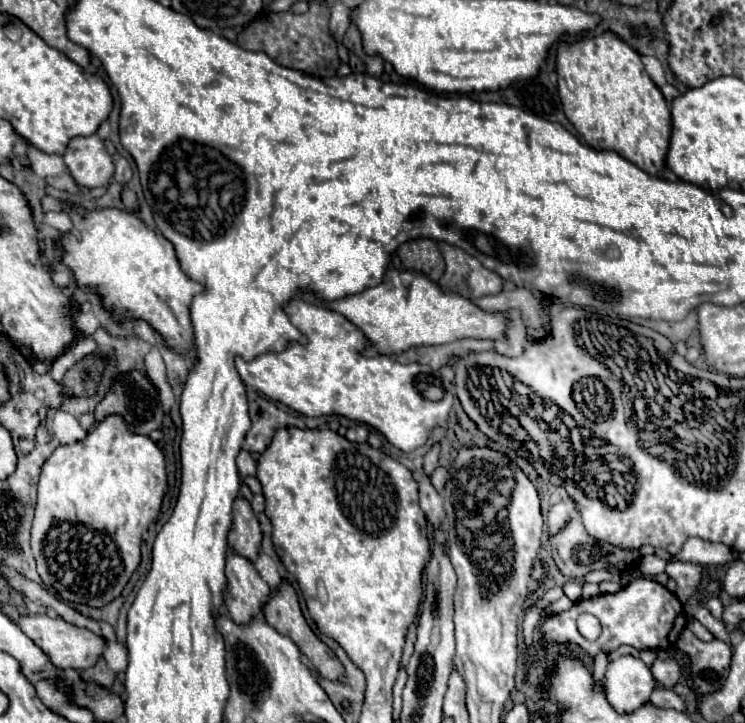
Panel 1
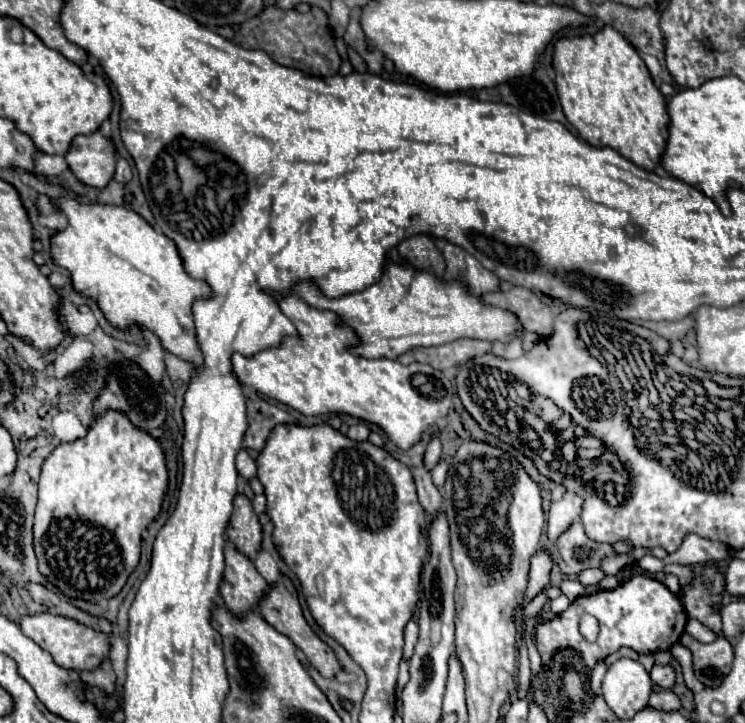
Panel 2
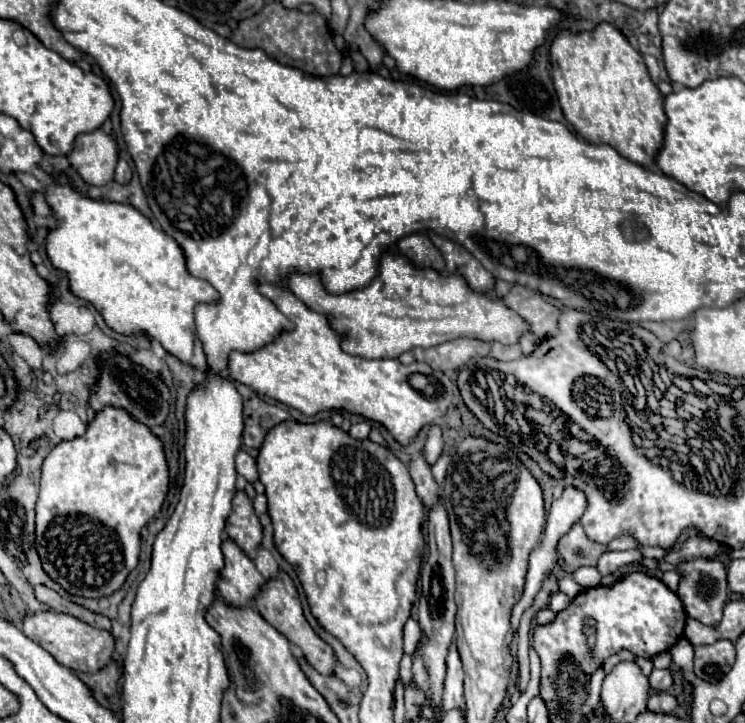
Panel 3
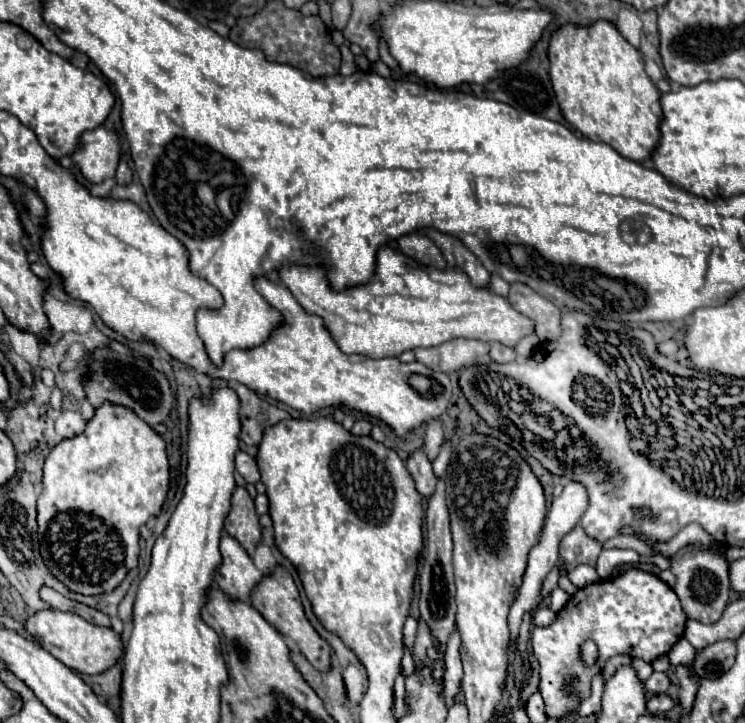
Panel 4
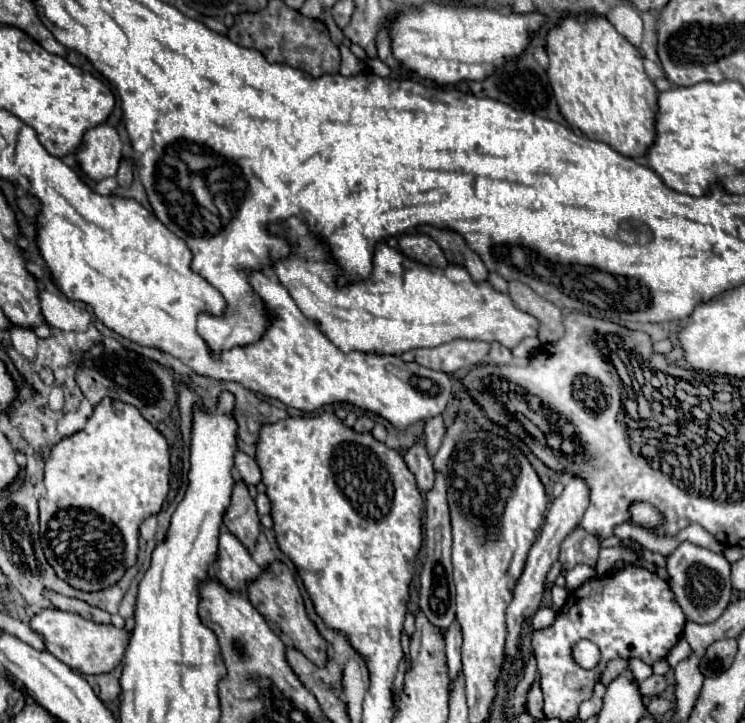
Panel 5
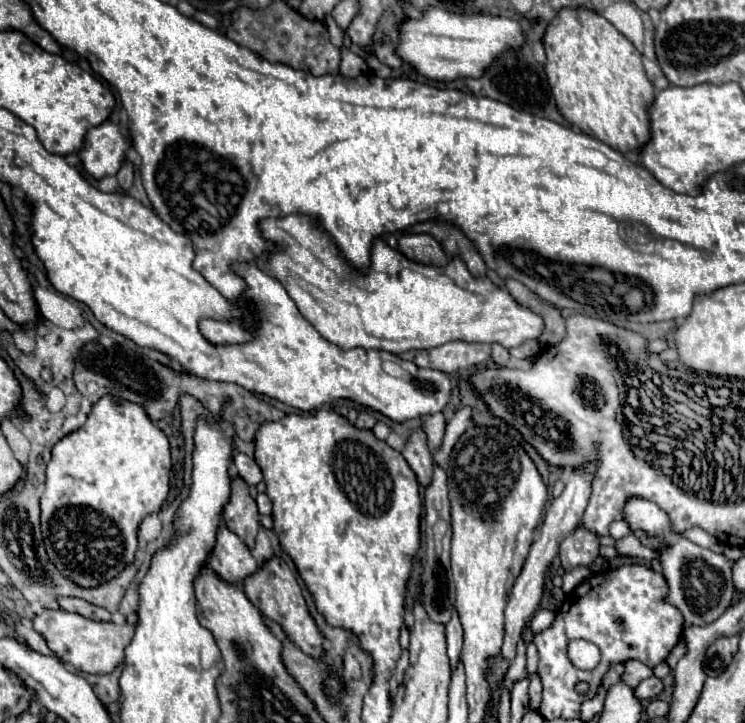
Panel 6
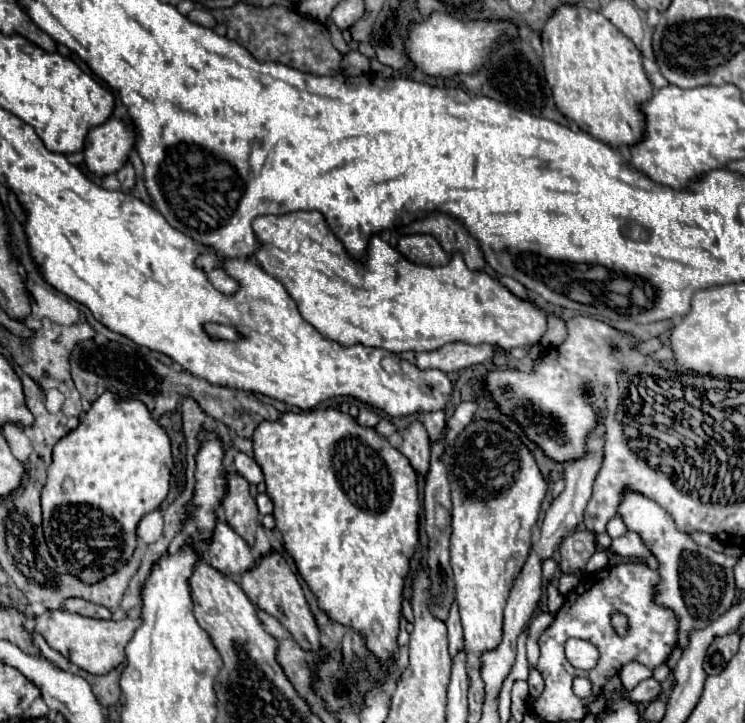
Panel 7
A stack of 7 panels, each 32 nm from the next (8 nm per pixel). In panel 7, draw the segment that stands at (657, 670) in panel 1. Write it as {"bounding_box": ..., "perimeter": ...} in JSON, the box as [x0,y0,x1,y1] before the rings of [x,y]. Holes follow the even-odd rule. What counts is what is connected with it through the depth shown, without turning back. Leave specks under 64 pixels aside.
{"bounding_box":[628,678,660,704],"perimeter":[[[648,678],[648,680],[640,682],[634,690],[630,690],[628,692],[628,698],[634,704],[646,704],[646,702],[656,700],[658,692],[660,692],[660,682],[656,682],[654,678]]]}

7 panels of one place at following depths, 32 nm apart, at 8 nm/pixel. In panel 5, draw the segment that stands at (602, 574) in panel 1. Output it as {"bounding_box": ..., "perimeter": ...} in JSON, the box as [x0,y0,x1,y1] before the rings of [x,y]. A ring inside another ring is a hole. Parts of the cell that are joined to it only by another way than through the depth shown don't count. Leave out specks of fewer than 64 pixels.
{"bounding_box":[564,566,596,592],"perimeter":[[[590,566],[572,568],[570,572],[564,574],[564,578],[566,578],[566,592],[572,592],[574,588],[578,588],[580,584],[584,584],[588,578],[594,578],[594,576],[596,576],[596,570],[590,568]]]}

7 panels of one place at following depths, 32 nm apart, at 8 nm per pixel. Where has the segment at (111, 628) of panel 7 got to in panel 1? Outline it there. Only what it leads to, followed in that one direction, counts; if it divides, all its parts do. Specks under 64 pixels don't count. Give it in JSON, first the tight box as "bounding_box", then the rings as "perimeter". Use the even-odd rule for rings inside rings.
{"bounding_box":[18,614,106,670],"perimeter":[[[48,614],[22,616],[18,626],[36,646],[40,646],[50,656],[52,664],[62,668],[62,670],[66,670],[66,668],[74,668],[74,670],[92,668],[106,650],[106,640],[102,636],[94,634],[88,628],[78,628],[78,626],[74,626],[62,618],[50,618]]]}

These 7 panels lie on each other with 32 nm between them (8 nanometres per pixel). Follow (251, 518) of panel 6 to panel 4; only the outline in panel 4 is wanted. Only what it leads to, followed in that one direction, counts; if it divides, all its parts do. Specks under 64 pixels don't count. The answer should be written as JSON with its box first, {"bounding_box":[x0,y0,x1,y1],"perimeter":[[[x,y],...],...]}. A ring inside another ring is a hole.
{"bounding_box":[224,486,262,556],"perimeter":[[[236,486],[232,494],[232,506],[224,520],[224,528],[246,548],[250,556],[254,554],[256,544],[260,542],[260,536],[262,536],[262,528],[258,522],[254,500],[250,498],[244,486]]]}

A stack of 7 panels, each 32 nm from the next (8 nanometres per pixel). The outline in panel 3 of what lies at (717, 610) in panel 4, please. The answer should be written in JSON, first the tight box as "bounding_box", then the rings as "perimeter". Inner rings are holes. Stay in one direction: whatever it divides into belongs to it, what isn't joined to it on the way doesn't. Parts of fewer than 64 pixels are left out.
{"bounding_box":[676,556,728,626],"perimeter":[[[700,556],[694,560],[682,560],[676,564],[676,574],[680,576],[678,582],[678,598],[686,610],[686,616],[714,626],[722,618],[724,602],[728,600],[728,578],[726,578],[726,564],[720,558],[712,556]]]}

